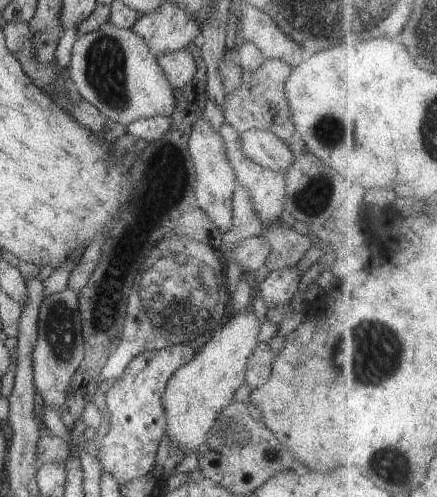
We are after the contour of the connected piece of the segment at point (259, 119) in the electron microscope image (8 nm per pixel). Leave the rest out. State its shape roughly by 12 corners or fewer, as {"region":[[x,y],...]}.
{"region":[[265,59],[224,96],[224,122],[239,133],[295,136],[284,82],[292,68]]}

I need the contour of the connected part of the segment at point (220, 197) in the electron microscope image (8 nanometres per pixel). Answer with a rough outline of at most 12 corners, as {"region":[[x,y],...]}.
{"region":[[202,116],[187,150],[199,208],[224,233],[236,176],[225,143]]}

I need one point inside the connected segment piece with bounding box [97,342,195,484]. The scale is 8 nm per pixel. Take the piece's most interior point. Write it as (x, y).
(137, 422)

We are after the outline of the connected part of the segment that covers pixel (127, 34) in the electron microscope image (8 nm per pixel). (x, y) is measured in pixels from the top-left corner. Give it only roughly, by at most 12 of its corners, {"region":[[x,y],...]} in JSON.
{"region":[[132,29],[77,36],[74,92],[115,124],[174,117],[176,98]]}

